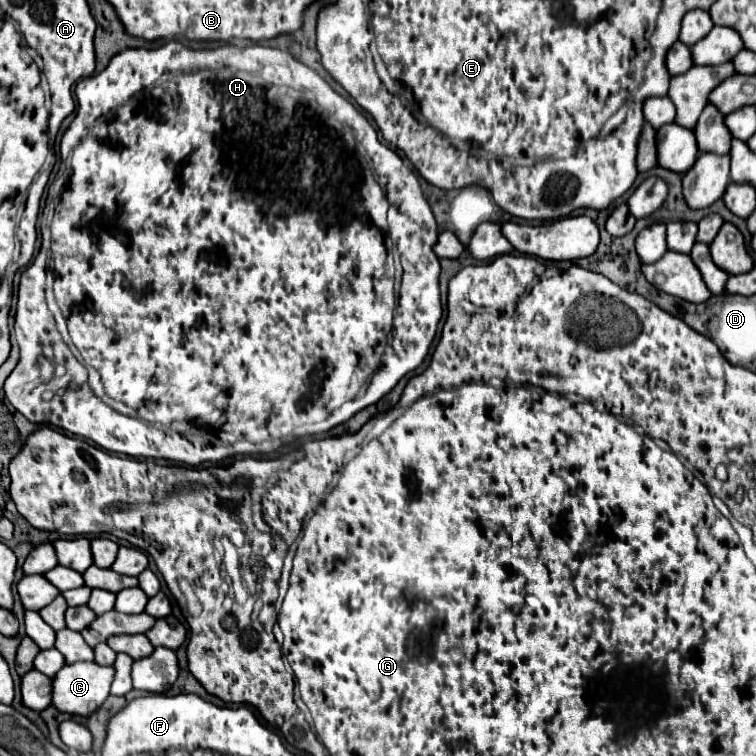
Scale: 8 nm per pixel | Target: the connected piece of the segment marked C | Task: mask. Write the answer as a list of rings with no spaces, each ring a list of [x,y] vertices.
[[[73,663],[73,665],[65,665],[55,675],[55,679],[53,679],[53,705],[59,711],[63,711],[63,713],[89,717],[111,695],[113,677],[115,677],[115,669],[113,667],[101,667],[97,663]]]

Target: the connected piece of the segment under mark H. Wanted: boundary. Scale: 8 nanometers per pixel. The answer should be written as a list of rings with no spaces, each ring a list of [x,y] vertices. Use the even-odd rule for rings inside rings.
[[[273,39],[261,41],[257,45],[255,43],[255,46],[250,45],[244,49],[237,49],[235,45],[219,45],[215,49],[189,49],[181,41],[167,41],[157,49],[145,49],[145,47],[125,49],[109,61],[105,71],[81,79],[77,83],[75,87],[79,103],[77,115],[71,121],[69,129],[64,132],[60,143],[60,157],[67,159],[71,155],[71,175],[67,177],[65,183],[59,183],[61,187],[55,187],[55,199],[53,199],[55,203],[55,215],[51,221],[51,261],[55,271],[53,293],[67,321],[71,341],[79,349],[85,363],[101,373],[105,389],[89,389],[87,371],[83,369],[83,365],[81,367],[77,365],[79,361],[63,343],[55,327],[55,319],[45,303],[45,271],[43,273],[25,271],[19,283],[19,301],[15,315],[15,337],[21,347],[21,359],[5,381],[5,395],[9,403],[19,413],[23,413],[31,423],[43,423],[43,425],[49,423],[67,429],[73,435],[91,439],[95,445],[111,453],[199,465],[203,461],[221,461],[233,455],[277,451],[281,446],[288,444],[290,439],[297,437],[297,429],[307,425],[318,423],[318,434],[326,433],[332,427],[346,422],[351,415],[365,409],[367,405],[377,403],[407,373],[415,371],[423,363],[435,339],[437,323],[443,313],[441,291],[439,291],[441,265],[437,255],[433,253],[433,245],[437,243],[439,235],[437,221],[433,217],[429,203],[421,193],[414,170],[385,145],[381,145],[376,129],[369,125],[362,111],[349,99],[337,95],[323,77],[319,77],[313,69],[303,65],[303,61],[297,61],[297,57],[289,53],[289,49],[271,47],[271,41]],[[165,73],[171,73],[169,85],[155,87],[159,77]],[[389,237],[393,247],[387,245]],[[399,266],[402,267],[403,274],[399,303],[395,303],[393,275],[395,267],[398,269]],[[45,335],[53,345],[55,367],[63,365],[63,375],[59,377],[69,377],[67,389],[57,389],[51,401],[41,399],[45,385],[39,379],[39,363],[37,363],[37,353],[41,353],[43,349],[41,339]],[[365,385],[367,393],[359,397]],[[126,405],[143,407],[147,419],[138,416],[138,410]]]

